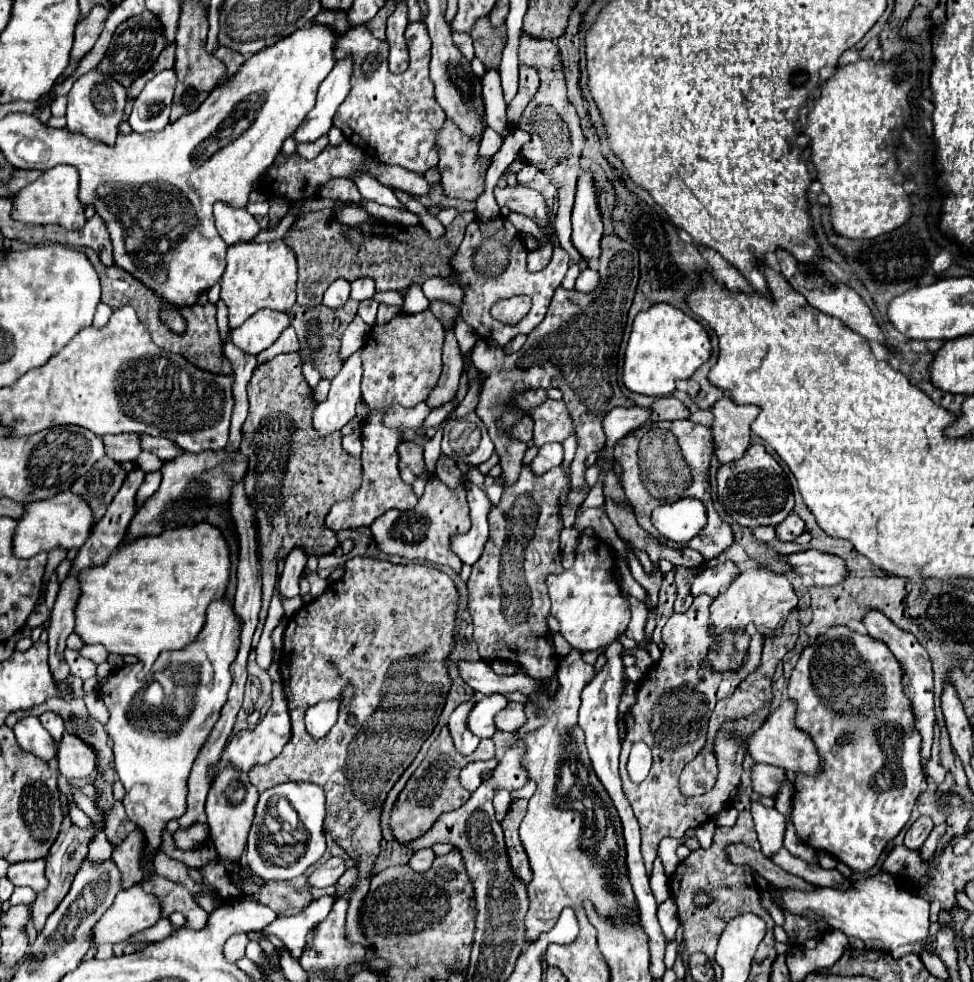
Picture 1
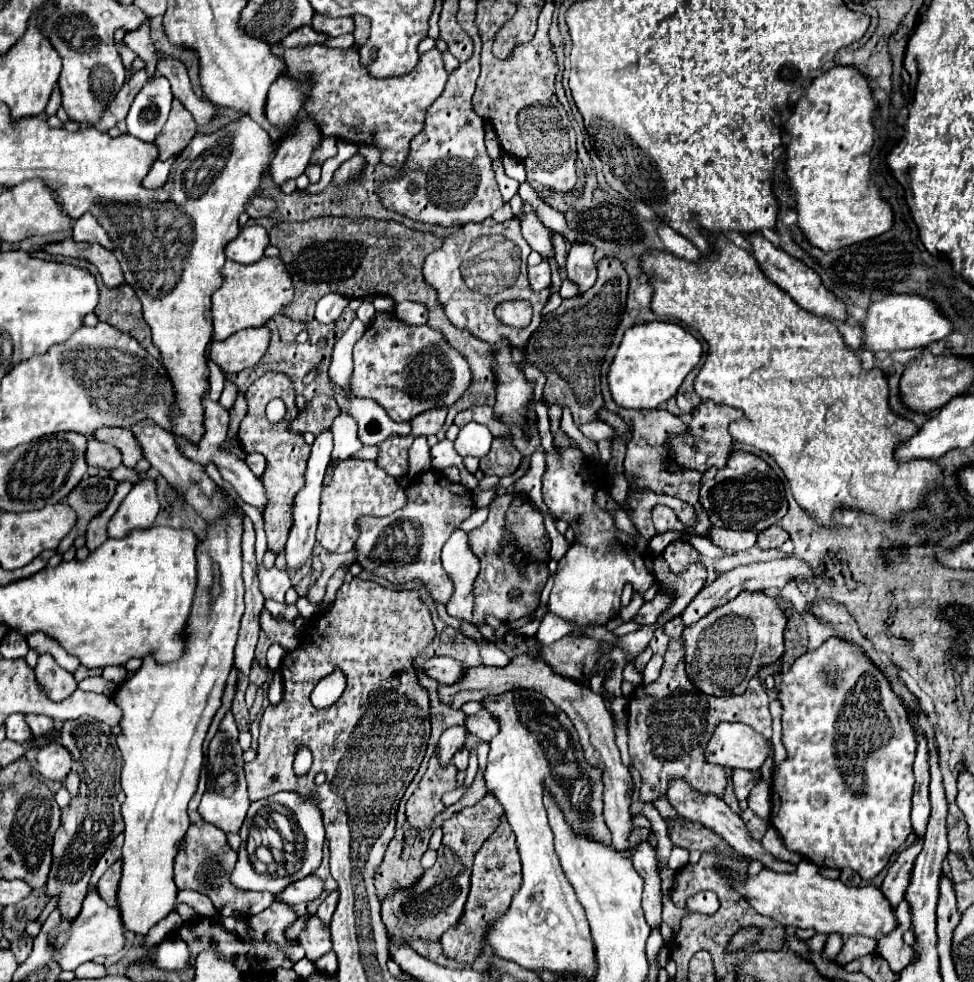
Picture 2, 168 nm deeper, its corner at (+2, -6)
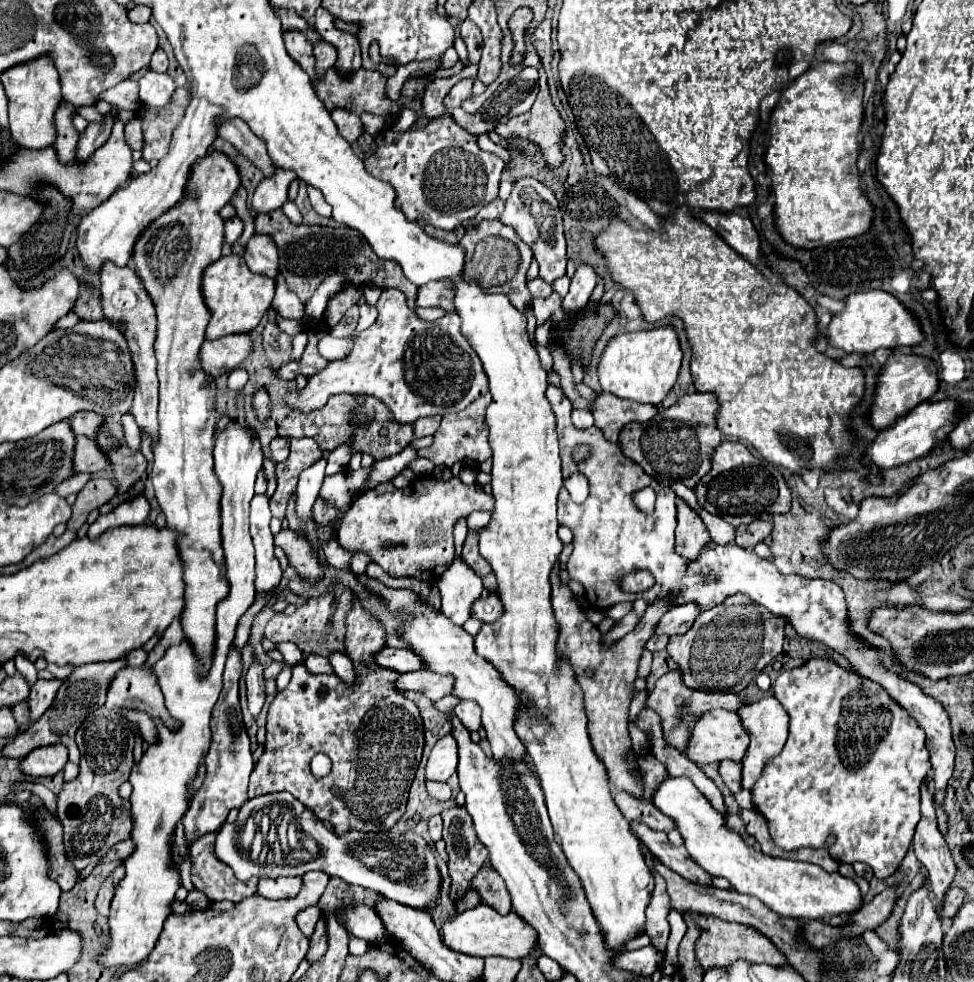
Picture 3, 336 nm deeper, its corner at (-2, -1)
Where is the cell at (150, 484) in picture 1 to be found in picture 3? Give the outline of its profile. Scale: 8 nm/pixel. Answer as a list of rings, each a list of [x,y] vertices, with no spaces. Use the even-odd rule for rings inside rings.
[[[141,495],[129,503],[121,503],[117,509],[113,509],[107,515],[101,515],[93,525],[89,525],[87,535],[91,539],[99,537],[103,531],[111,529],[111,527],[119,527],[119,525],[141,525],[145,523],[149,517],[149,503],[147,499]]]

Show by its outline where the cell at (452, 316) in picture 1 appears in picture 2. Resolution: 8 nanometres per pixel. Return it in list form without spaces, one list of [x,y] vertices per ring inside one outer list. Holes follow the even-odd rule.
[[[319,216],[305,222],[283,222],[269,230],[271,244],[279,248],[279,256],[285,262],[287,272],[295,284],[293,302],[281,312],[297,322],[311,322],[315,304],[329,292],[339,292],[349,298],[365,298],[365,296],[391,296],[395,302],[415,300],[427,306],[429,310],[429,326],[443,332],[445,340],[451,348],[457,348],[465,356],[471,366],[471,384],[465,394],[448,409],[445,424],[436,434],[438,440],[446,438],[446,432],[453,424],[453,418],[471,406],[489,404],[493,406],[497,382],[493,376],[493,346],[477,340],[467,330],[459,330],[449,324],[445,312],[441,312],[441,304],[437,304],[437,292],[425,284],[421,276],[421,268],[425,258],[443,246],[441,236],[433,232],[409,230],[407,226],[395,220],[375,220],[375,218],[351,218],[351,216]]]

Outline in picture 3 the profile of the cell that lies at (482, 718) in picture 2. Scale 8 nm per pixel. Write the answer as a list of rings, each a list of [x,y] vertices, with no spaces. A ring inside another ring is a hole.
[[[459,701],[459,705],[453,709],[457,719],[469,729],[479,731],[481,729],[481,709],[473,701]]]

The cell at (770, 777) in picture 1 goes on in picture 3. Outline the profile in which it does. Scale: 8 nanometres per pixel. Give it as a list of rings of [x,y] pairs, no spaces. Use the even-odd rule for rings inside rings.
[[[721,761],[719,763],[719,775],[731,793],[741,791],[741,763]]]

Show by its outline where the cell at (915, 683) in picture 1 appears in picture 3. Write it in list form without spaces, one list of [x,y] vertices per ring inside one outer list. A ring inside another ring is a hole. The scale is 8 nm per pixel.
[[[925,783],[921,787],[921,819],[915,827],[913,847],[915,847],[917,859],[929,871],[929,885],[941,905],[941,901],[955,877],[955,863],[953,863],[949,847],[937,827],[933,791]]]

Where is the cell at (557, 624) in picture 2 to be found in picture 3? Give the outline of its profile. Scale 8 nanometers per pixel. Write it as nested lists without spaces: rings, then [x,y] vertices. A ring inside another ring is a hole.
[[[489,593],[485,599],[477,597],[471,607],[471,617],[479,619],[483,623],[493,623],[493,621],[501,619],[501,613],[503,613],[503,607],[495,593]]]

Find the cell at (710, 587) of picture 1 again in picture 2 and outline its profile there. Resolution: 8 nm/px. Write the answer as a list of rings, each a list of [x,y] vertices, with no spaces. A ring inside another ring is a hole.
[[[659,592],[653,600],[643,604],[639,614],[635,616],[635,622],[639,622],[639,624],[655,624],[657,616],[661,616],[661,612],[665,612],[665,608],[669,608],[669,596],[665,596],[665,592]]]

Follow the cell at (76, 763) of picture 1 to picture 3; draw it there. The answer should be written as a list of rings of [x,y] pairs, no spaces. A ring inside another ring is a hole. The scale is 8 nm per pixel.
[[[49,745],[33,749],[25,759],[21,759],[21,773],[31,777],[53,777],[67,763],[67,749],[63,745]]]

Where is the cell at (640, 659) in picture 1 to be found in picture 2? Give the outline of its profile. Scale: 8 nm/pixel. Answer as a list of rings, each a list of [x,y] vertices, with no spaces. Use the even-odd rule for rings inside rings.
[[[515,656],[505,668],[493,668],[493,666],[475,666],[475,668],[465,668],[465,678],[457,684],[451,686],[439,686],[441,700],[453,708],[461,708],[469,700],[481,700],[481,696],[491,696],[497,692],[509,692],[509,688],[527,688],[527,690],[537,690],[539,694],[547,696],[557,708],[561,708],[571,722],[575,724],[585,758],[589,764],[597,766],[603,770],[603,782],[605,782],[605,792],[603,792],[603,802],[605,802],[605,822],[609,824],[609,830],[613,832],[613,848],[625,848],[627,846],[627,836],[631,830],[631,814],[629,814],[629,804],[631,798],[627,796],[627,786],[631,782],[631,774],[627,766],[623,766],[619,758],[619,748],[615,744],[615,730],[613,722],[609,716],[609,710],[599,694],[591,690],[589,684],[577,684],[577,680],[565,680],[565,676],[557,676],[549,664],[541,664],[541,660],[531,658],[531,656]]]

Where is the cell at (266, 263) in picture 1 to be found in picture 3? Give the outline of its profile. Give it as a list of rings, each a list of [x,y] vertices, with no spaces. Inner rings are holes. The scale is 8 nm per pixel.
[[[229,255],[221,257],[217,263],[211,263],[205,269],[203,277],[203,299],[207,309],[211,311],[211,321],[205,331],[205,339],[219,339],[233,333],[249,333],[253,331],[275,297],[275,283],[265,275],[255,275],[245,267],[243,257]]]

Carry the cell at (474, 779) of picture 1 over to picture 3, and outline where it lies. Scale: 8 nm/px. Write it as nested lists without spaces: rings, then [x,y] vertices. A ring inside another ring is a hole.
[[[427,783],[427,793],[437,801],[449,801],[451,799],[451,787],[447,783]]]

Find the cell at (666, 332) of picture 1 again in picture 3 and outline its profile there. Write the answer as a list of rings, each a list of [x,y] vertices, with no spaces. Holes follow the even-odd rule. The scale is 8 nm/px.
[[[655,327],[649,331],[615,335],[597,363],[597,375],[603,391],[609,391],[621,399],[657,405],[665,399],[673,387],[681,367],[681,347],[673,327]]]

